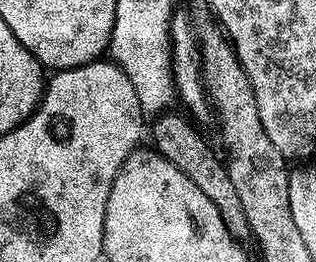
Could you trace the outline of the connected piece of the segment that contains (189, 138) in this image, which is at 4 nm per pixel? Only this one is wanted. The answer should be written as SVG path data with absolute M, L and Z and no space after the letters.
M171 112L161 113L161 116L150 128L150 138L152 136L156 146L157 155L164 157L176 168L183 171L192 182L205 194L206 198L210 198L218 207L218 212L224 221L226 228L230 230L230 234L241 245L248 245L253 241L251 228L248 224L248 218L244 214L242 202L234 188L232 180L230 180L227 165L217 156L207 151L207 144L203 138L196 136L196 129L191 121L185 115L170 114Z

